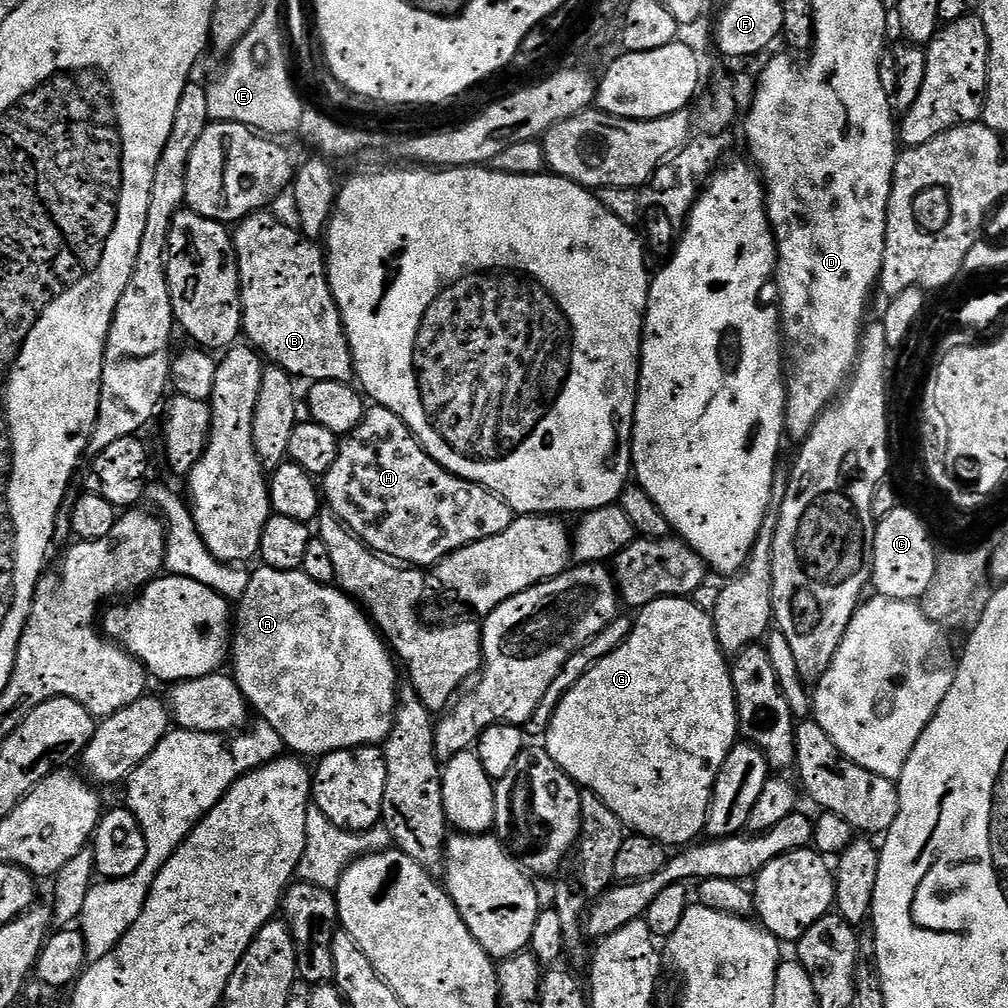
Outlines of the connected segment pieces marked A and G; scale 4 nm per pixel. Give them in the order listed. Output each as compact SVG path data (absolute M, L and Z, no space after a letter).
M263 566L257 567L258 570L255 570L251 573L249 577L246 590L243 592L240 599L237 601L234 612L234 629L232 632L232 645L230 648L230 662L234 664L234 670L232 670L232 676L236 684L239 686L239 689L242 690L243 696L248 700L249 707L256 713L256 711L261 715L259 716L263 723L268 724L272 729L277 730L279 736L282 738L285 747L295 755L309 758L308 756L313 756L313 758L319 758L322 756L328 755L330 752L337 752L338 750L346 750L347 748L366 748L369 746L380 746L383 745L384 739L387 738L390 730L392 729L392 722L396 719L396 705L398 703L398 683L396 684L396 668L397 665L394 663L393 653L390 651L387 643L382 639L379 631L374 627L371 619L362 611L359 604L352 599L351 596L345 596L343 592L340 591L339 587L329 586L326 584L319 584L314 582L309 578L304 571L296 569L294 571L280 571L274 570L273 568L265 568Z
M667 596L650 602L635 613L632 633L606 658L602 658L589 672L565 694L562 702L558 702L558 710L550 718L548 727L542 736L543 747L547 749L550 758L554 758L557 766L581 789L593 792L633 833L649 836L665 846L688 846L697 839L696 835L704 832L704 823L708 817L708 807L712 801L714 782L718 778L718 770L722 770L722 762L726 762L726 754L738 742L740 723L736 713L736 687L732 681L732 670L729 657L718 646L718 638L714 634L711 615L702 610L691 598L682 596Z

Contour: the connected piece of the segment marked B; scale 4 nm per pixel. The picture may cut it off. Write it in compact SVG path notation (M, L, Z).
M253 212L239 221L232 232L240 279L243 339L269 365L286 370L293 378L349 383L354 376L352 355L328 285L325 249L307 240L299 227L280 224L279 218L270 213Z

